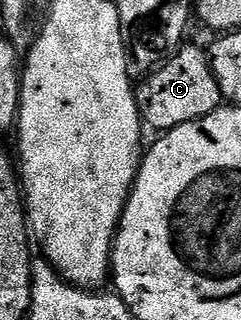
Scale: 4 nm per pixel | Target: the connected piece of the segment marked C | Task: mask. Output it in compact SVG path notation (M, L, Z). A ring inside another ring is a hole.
M183 46L181 51L177 51L174 56L169 59L163 67L159 67L157 71L151 71L145 76L146 79L136 91L138 100L138 112L142 115L143 124L147 128L155 127L158 133L165 133L176 129L180 125L184 125L188 121L196 121L200 117L204 117L208 113L212 113L218 107L223 106L222 90L218 87L216 77L210 68L210 57L205 50L202 51L198 47Z

